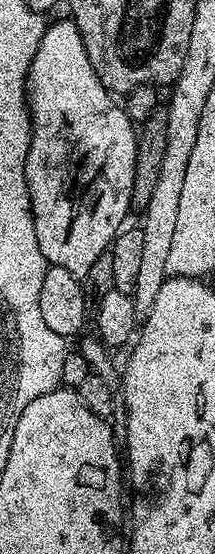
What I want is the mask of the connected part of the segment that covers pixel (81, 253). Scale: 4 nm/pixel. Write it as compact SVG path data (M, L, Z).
M65 20L65 22L50 21L46 25L45 35L41 37L39 48L29 65L27 101L29 104L29 120L33 123L33 131L31 132L31 144L25 161L25 179L27 180L27 192L29 193L29 203L33 213L33 223L35 224L35 240L39 240L39 252L43 252L45 261L49 266L67 268L67 272L71 272L75 277L82 279L87 276L91 264L95 264L95 260L99 260L99 256L106 254L112 247L114 238L122 229L123 223L121 221L124 220L125 213L130 213L133 181L135 180L135 160L137 159L135 123L126 116L124 105L119 104L118 99L99 80L95 68L91 68L87 48L83 48L83 36L79 36L79 28L71 20Z

